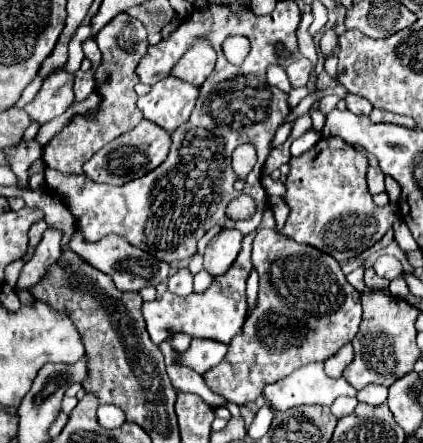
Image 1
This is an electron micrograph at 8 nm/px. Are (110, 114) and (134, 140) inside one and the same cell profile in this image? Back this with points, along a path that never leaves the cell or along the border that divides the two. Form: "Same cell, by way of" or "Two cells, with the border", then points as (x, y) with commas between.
Two cells, with the border (83, 174), (82, 166), (99, 149), (102, 149), (113, 139), (132, 131), (144, 118)

